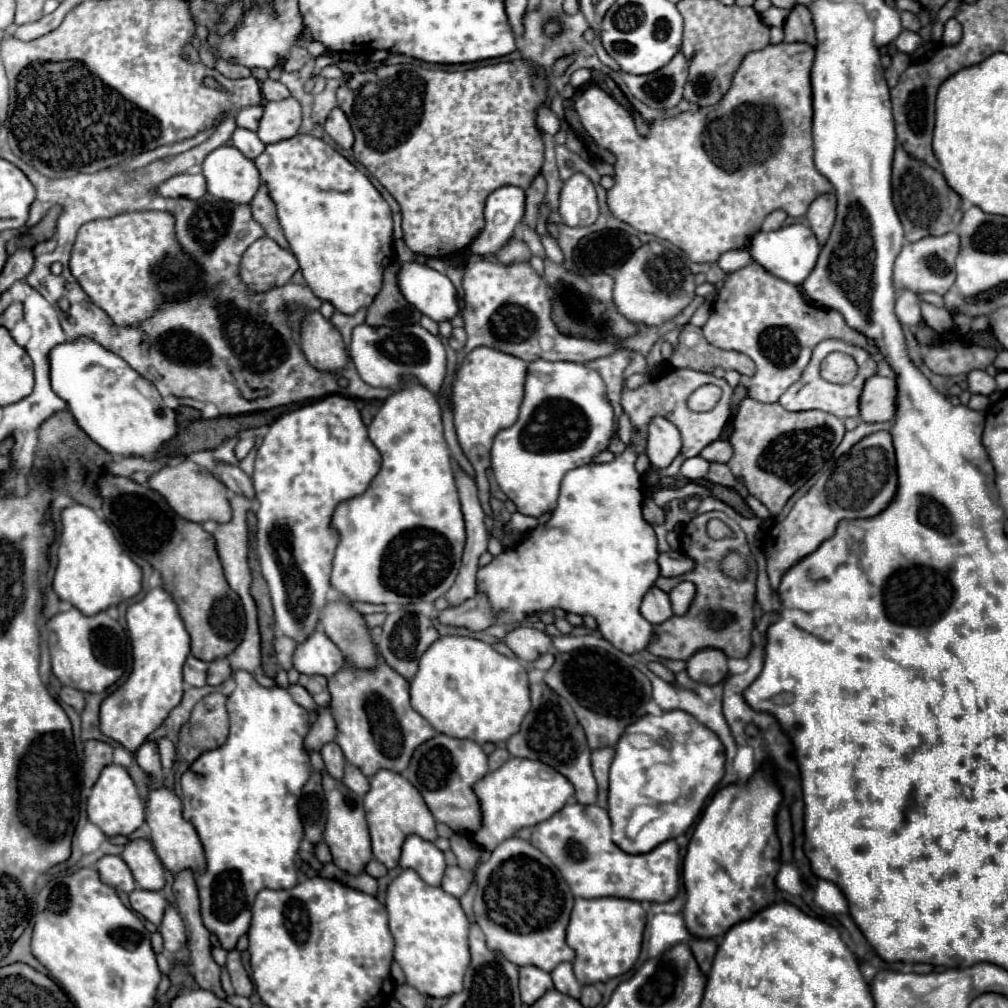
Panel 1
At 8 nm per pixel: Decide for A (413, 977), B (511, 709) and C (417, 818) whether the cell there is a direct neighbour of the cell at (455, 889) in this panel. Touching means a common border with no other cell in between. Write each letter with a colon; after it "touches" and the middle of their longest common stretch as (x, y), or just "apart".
A: touches (449, 893)
B: apart
C: apart

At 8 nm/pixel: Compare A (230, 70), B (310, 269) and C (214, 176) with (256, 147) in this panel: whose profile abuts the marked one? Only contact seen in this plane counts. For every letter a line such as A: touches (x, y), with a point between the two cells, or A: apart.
A: apart
B: touches (261, 152)
C: touches (241, 152)

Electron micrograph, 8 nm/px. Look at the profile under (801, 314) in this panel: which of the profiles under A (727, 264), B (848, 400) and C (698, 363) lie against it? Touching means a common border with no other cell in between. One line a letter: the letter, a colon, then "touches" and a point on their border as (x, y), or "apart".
A: touches (739, 269)
B: touches (811, 356)
C: touches (729, 350)

